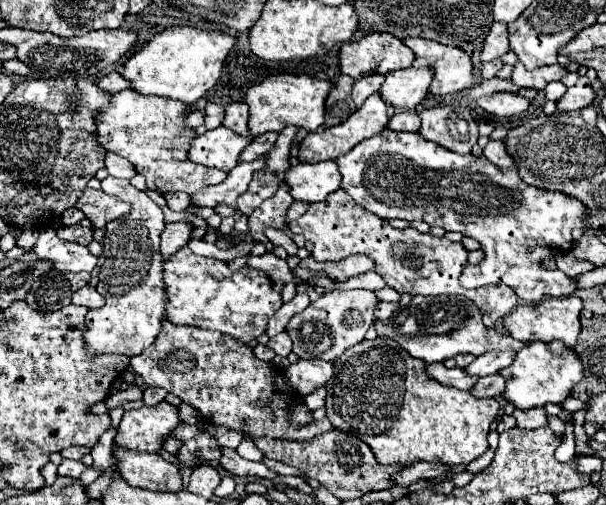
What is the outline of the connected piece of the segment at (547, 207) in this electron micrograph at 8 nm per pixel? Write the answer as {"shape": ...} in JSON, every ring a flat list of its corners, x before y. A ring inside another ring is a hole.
{"shape":[[384,129,376,137,364,139,350,153,338,157,336,163,342,173,342,189,370,213,382,219,420,219,426,221,430,227,436,225,446,231,460,231,462,235,476,239,482,245,484,259,478,265,466,265,460,275,462,287,474,289,488,283,506,283,526,303,538,303,546,297,560,297,576,291,570,277,566,277,564,273,542,269,540,261,570,251,574,243,572,231,576,227,580,227,582,231,590,231,590,209,586,209,578,199,566,193,526,185,518,175,518,165,498,169,484,155,476,157,474,153,450,153,448,149,426,141,420,133,396,133,390,129]]}

